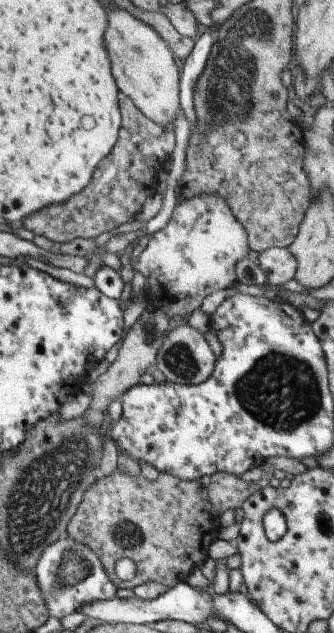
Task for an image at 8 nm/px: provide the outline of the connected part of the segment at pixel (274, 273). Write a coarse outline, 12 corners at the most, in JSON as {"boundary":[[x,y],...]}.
{"boundary":[[288,248],[253,255],[272,287],[296,275],[297,259]]}

